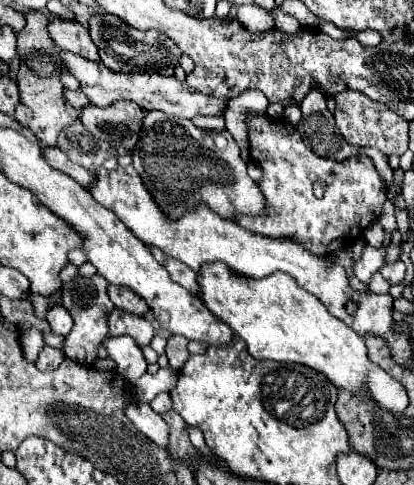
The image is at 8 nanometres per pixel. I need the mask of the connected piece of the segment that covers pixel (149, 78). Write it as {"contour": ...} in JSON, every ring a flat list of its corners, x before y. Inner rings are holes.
{"contour":[[61,51,61,59,63,65,83,83,83,93,91,99,93,105,99,107,109,107,115,101,127,99,127,101,135,101,141,109,145,111,153,111,159,109,163,113,169,115,179,115,185,119,193,119,197,113,199,115,223,115,227,109,227,99,219,99,219,97,211,97,205,95,193,87,189,87,185,81,179,81,175,77,163,77,159,73,117,73,117,71,107,71,107,67,103,67,103,63,95,63,89,61,81,55,69,53,69,51]]}

